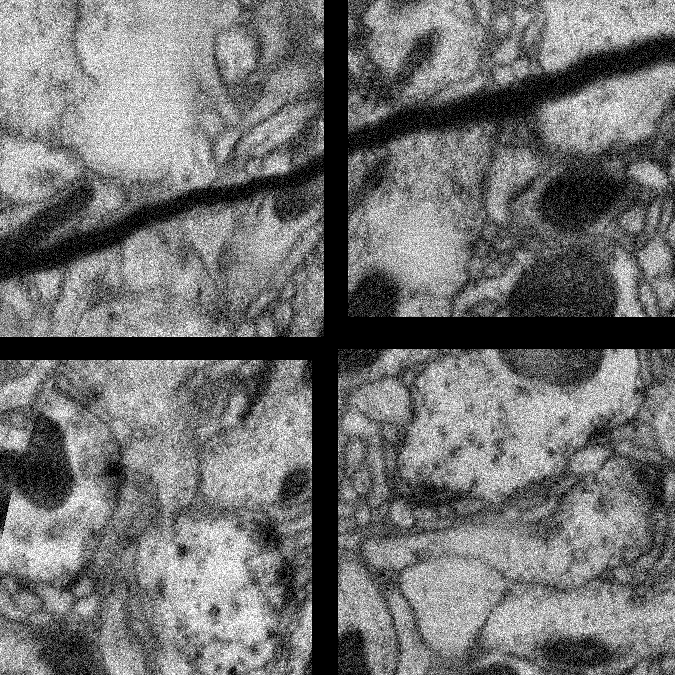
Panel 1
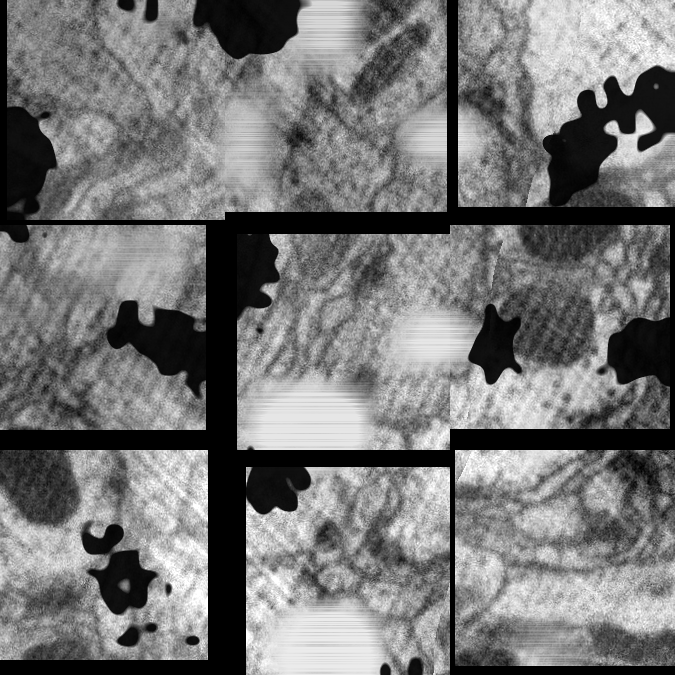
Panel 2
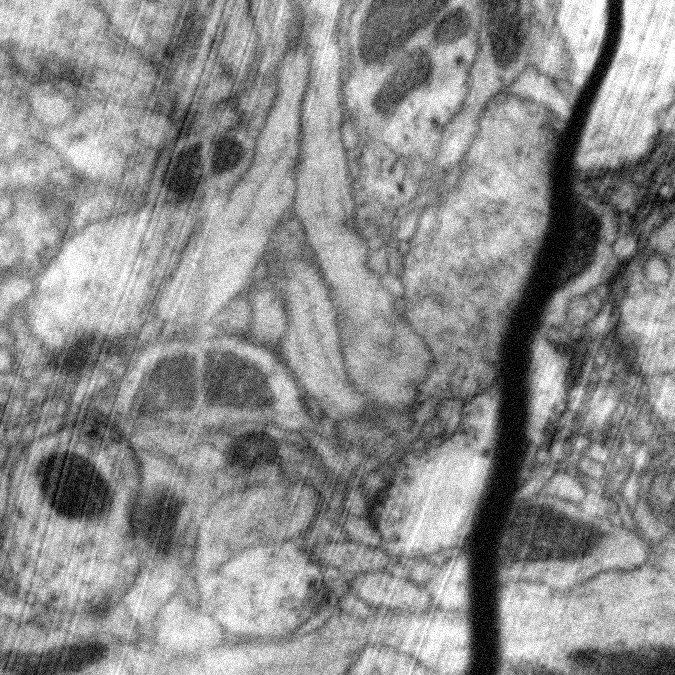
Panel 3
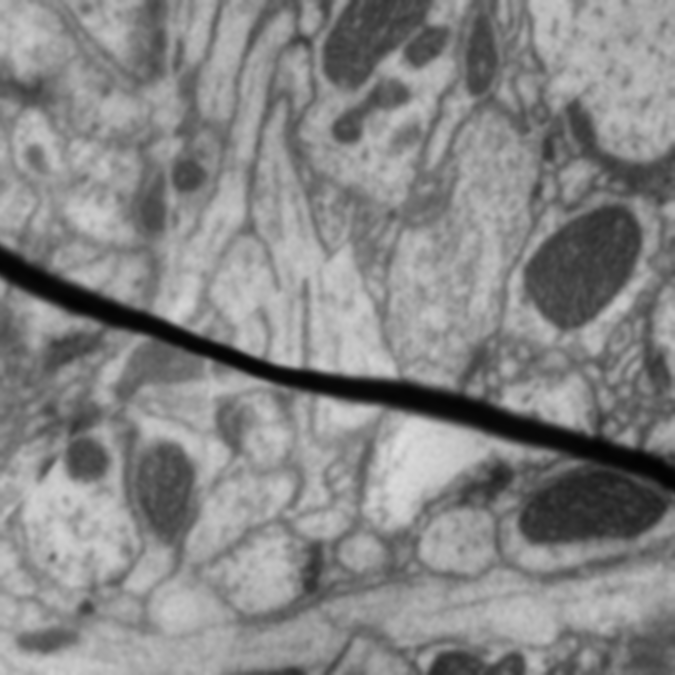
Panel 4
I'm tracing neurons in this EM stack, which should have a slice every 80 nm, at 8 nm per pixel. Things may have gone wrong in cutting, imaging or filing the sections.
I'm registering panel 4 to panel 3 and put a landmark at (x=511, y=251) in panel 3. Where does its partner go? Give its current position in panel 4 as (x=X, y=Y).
(x=483, y=253)

